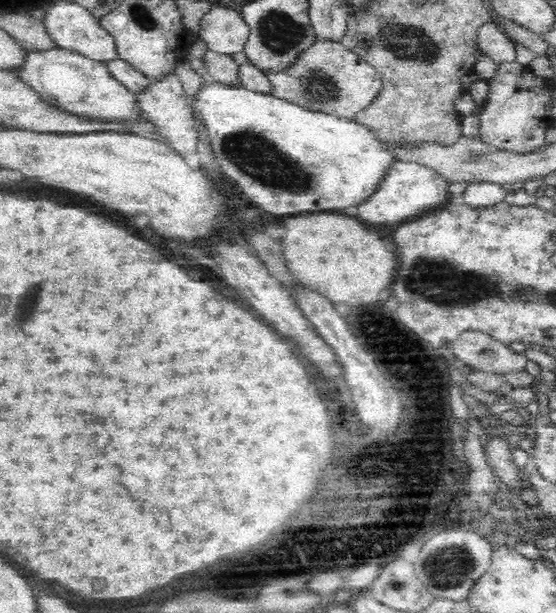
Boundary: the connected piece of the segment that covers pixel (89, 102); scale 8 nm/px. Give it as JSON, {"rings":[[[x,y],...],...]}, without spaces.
{"rings":[[[58,47],[29,51],[24,69],[16,75],[46,103],[70,115],[116,125],[138,125],[147,119],[136,95],[112,76],[106,63],[82,57],[79,53]]]}

